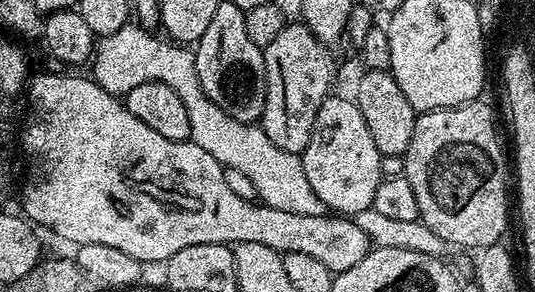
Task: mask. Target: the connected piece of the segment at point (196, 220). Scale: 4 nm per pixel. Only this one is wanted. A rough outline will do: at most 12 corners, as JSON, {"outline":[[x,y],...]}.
{"outline":[[40,74],[23,215],[72,246],[165,264],[192,244],[304,252],[350,216],[236,196],[195,142],[91,77]]}

